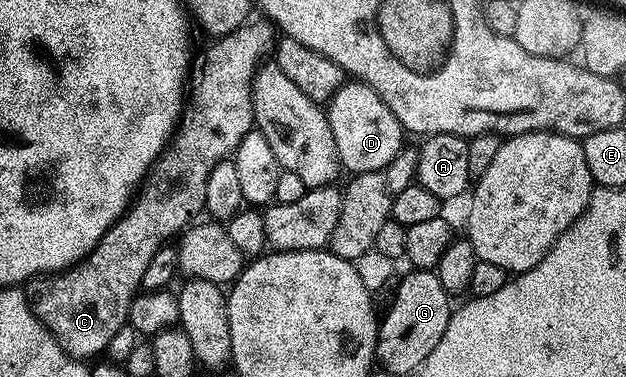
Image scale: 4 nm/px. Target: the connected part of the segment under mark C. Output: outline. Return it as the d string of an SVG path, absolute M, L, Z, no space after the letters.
M262 17L256 19L243 23L232 33L217 36L211 42L214 44L199 59L197 56L196 66L192 71L192 86L188 91L188 102L185 104L174 138L150 168L149 175L146 176L126 212L110 226L108 233L104 233L104 237L91 249L90 254L65 271L40 275L25 284L24 290L35 317L48 328L56 342L73 359L90 361L101 356L106 350L108 341L116 337L121 327L127 326L130 306L135 295L142 291L144 273L148 270L152 257L203 214L206 205L204 189L208 185L212 169L227 162L240 145L242 138L255 130L254 75L276 46L276 28L273 22Z

